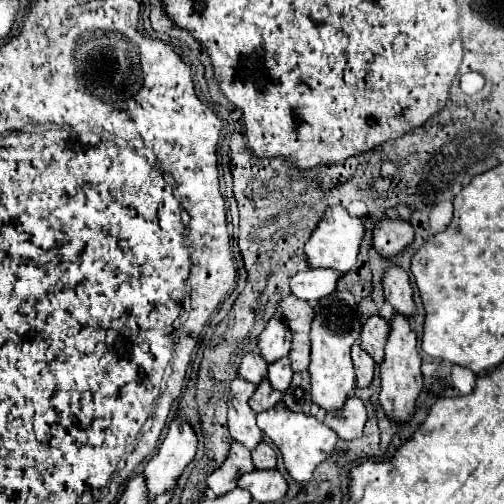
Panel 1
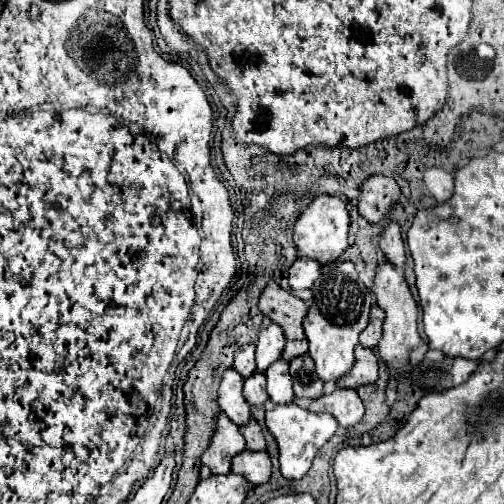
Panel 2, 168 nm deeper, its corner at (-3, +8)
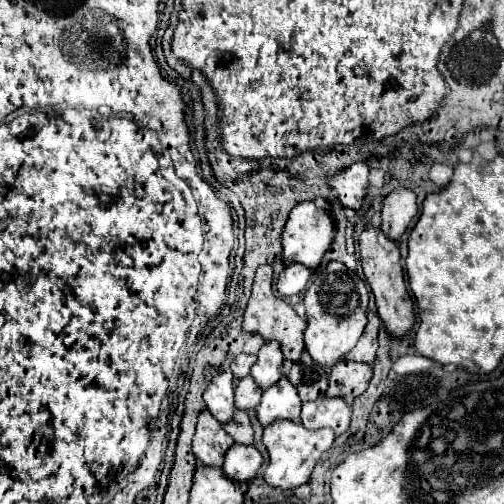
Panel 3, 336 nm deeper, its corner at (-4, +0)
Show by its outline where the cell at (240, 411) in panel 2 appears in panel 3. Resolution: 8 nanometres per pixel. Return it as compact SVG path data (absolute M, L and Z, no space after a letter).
M231 370L217 374L209 388L203 394L205 404L209 408L209 412L221 422L221 424L229 424L233 420L235 414L235 382L233 382L233 374Z

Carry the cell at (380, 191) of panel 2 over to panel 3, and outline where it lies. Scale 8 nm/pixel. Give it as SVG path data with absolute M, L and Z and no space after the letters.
M357 162L351 168L345 168L345 172L331 178L329 186L337 192L337 198L343 206L361 210L369 188L369 168L363 162Z

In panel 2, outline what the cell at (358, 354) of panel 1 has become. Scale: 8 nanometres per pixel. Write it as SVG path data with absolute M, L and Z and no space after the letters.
M356 346L356 364L348 374L344 374L336 386L342 388L358 388L364 384L372 384L378 378L378 358L370 348Z

